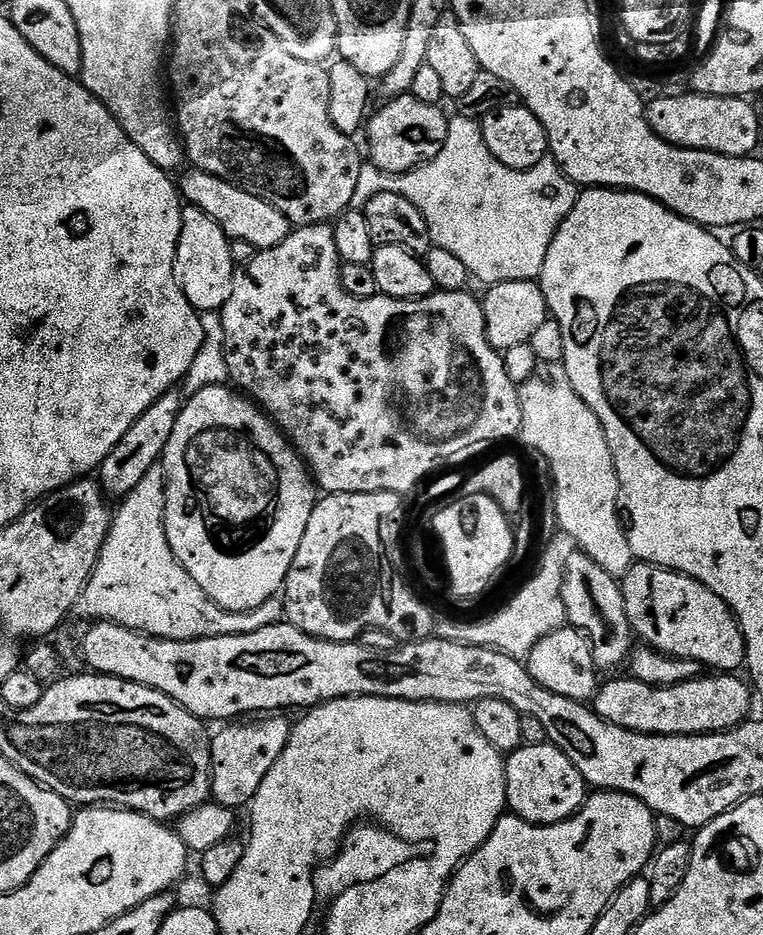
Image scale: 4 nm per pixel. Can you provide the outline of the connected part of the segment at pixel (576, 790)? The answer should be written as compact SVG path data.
M524 744L515 752L507 753L504 761L506 798L511 815L519 816L528 824L557 824L580 811L590 786L582 778L578 766L553 744L530 746Z

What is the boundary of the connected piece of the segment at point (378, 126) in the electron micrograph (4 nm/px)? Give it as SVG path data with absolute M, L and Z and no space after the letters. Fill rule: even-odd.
M414 95L391 97L380 109L371 113L366 124L370 163L380 172L403 174L428 160L433 160L446 146L449 117L444 116L443 107L422 102Z

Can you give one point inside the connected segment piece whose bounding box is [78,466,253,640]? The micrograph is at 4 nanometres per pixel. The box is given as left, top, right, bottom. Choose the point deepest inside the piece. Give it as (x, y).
(137, 584)

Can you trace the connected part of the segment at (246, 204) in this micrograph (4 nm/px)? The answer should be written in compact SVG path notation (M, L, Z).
M191 170L178 180L178 191L191 207L210 214L231 241L250 242L258 250L273 248L281 244L294 230L294 226L270 202L242 190L237 184L224 180L209 172Z

